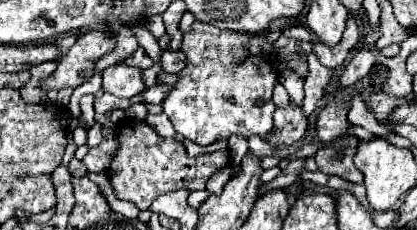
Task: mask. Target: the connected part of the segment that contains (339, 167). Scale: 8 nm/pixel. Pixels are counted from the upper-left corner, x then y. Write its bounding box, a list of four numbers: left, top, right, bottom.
[314,100,362,184]

